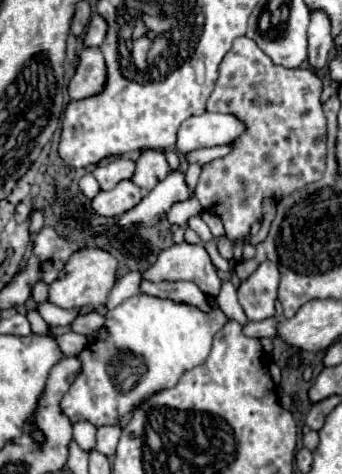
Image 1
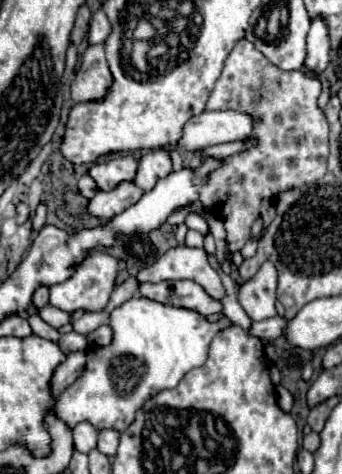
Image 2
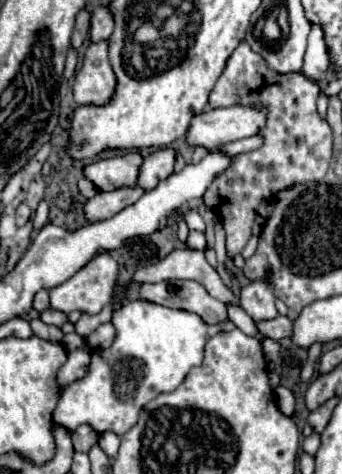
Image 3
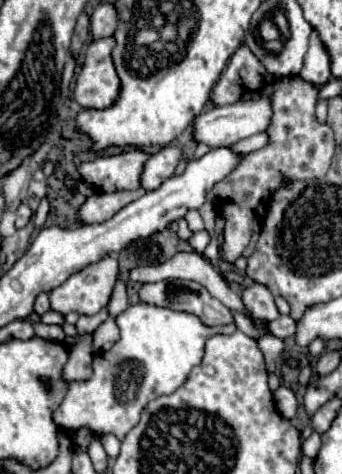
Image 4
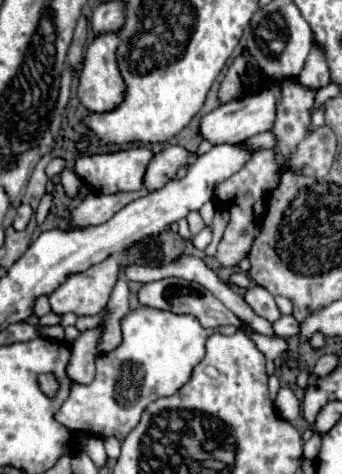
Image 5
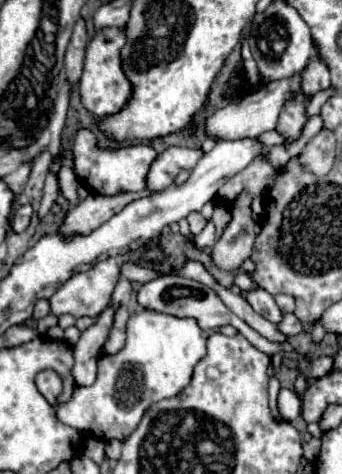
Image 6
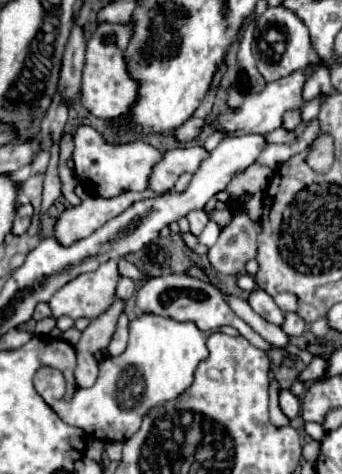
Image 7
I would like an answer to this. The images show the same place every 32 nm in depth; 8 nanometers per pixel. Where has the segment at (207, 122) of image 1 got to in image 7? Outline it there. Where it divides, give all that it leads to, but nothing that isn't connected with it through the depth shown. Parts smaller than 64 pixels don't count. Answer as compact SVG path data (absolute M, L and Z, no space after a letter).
M310 64L304 70L296 70L296 72L292 72L286 78L280 78L276 82L266 84L266 88L260 94L248 94L246 96L240 112L226 110L212 124L218 130L226 130L230 136L238 136L238 134L244 134L244 132L260 132L260 134L266 134L266 132L272 132L272 130L280 128L282 122L284 122L284 114L286 112L300 110L302 108L302 88L304 88L304 84L310 78L310 74L312 74L314 68L316 68L316 64Z

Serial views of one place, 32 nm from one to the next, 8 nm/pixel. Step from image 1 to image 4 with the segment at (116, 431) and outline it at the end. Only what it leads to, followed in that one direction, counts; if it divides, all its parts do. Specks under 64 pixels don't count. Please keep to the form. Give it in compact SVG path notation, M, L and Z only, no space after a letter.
M102 436L100 438L102 444L104 444L104 450L110 458L116 458L120 454L120 440L116 436Z

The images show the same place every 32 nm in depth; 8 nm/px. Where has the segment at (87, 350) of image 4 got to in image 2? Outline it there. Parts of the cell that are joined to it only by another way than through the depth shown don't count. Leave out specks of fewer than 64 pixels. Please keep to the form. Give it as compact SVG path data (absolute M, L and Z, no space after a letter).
M72 352L68 354L66 362L60 364L60 368L56 368L54 378L52 378L52 394L54 398L60 396L60 392L64 392L72 382L76 382L86 370L86 352Z

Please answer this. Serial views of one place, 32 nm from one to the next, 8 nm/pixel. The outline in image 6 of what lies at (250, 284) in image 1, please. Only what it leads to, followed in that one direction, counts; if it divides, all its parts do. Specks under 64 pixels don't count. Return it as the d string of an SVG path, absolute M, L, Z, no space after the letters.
M262 288L250 290L248 296L246 296L246 300L248 300L250 306L254 308L254 312L258 312L260 316L264 316L266 320L270 320L270 322L274 322L274 324L278 324L278 322L282 320L282 312L280 312L280 308L276 306L274 298L272 298L268 292L264 292Z

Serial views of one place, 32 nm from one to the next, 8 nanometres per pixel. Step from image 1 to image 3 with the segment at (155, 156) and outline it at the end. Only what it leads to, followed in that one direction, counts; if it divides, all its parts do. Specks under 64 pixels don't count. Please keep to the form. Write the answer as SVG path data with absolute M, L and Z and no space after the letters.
M162 148L162 150L146 156L144 164L140 168L138 186L142 186L144 190L152 190L158 186L160 180L166 180L174 170L176 154L178 152L174 148Z

